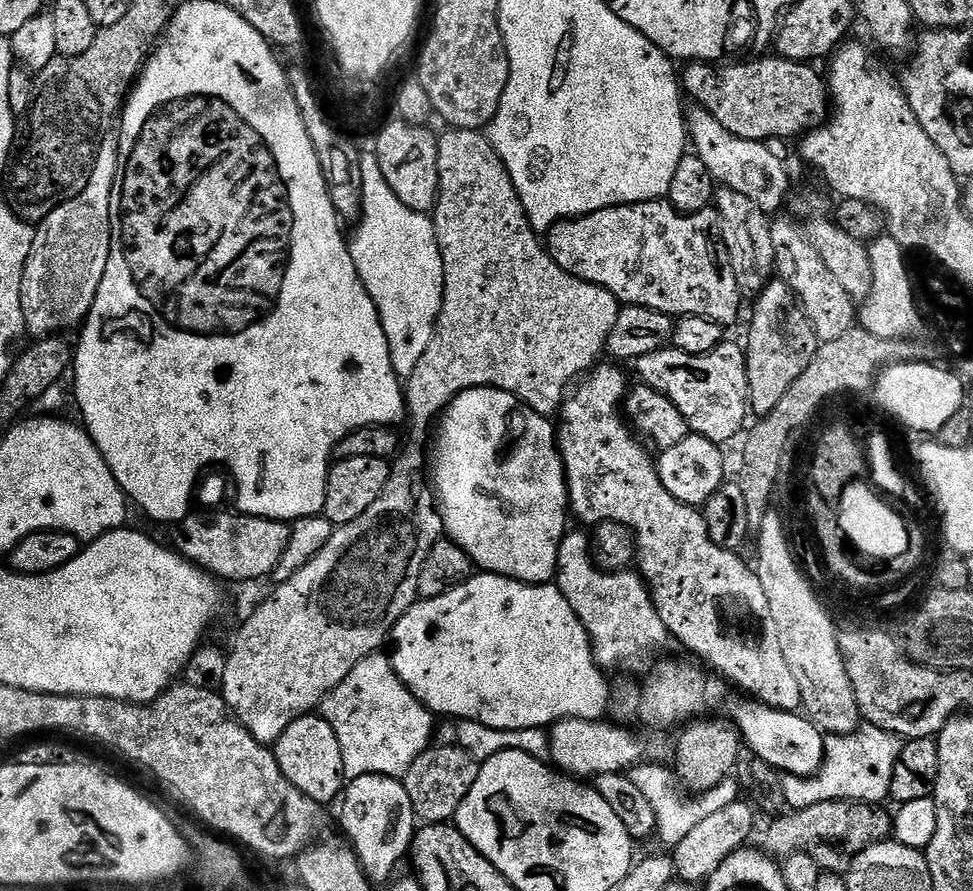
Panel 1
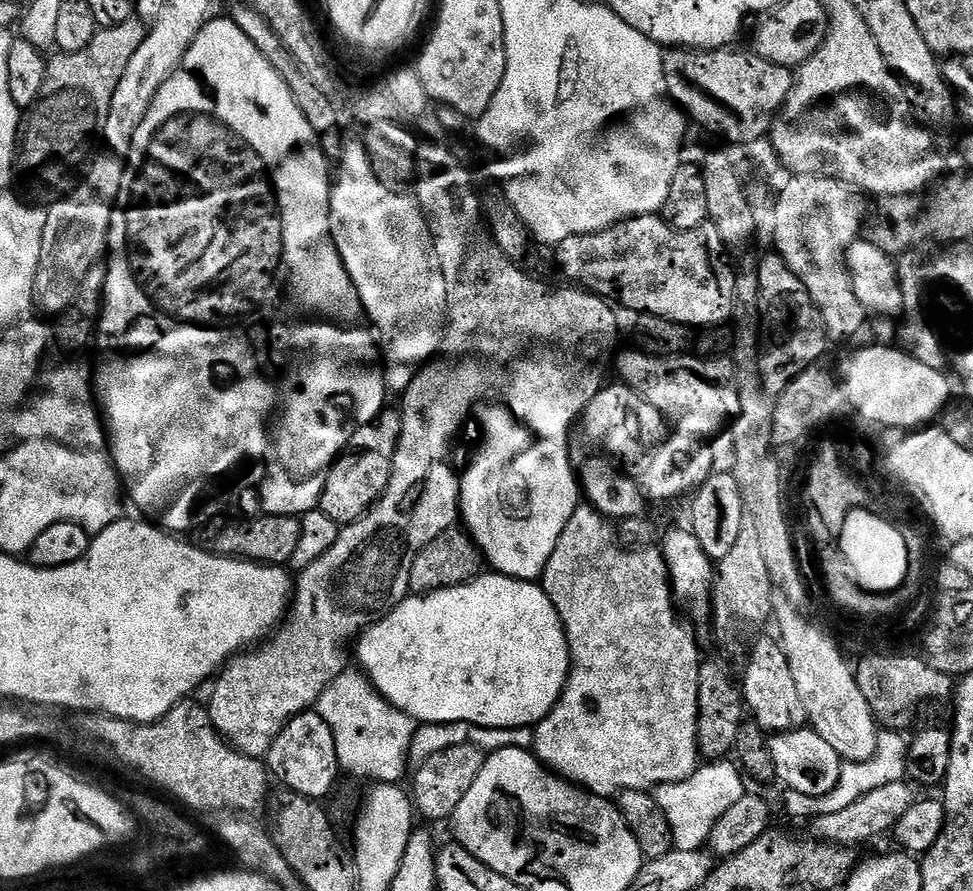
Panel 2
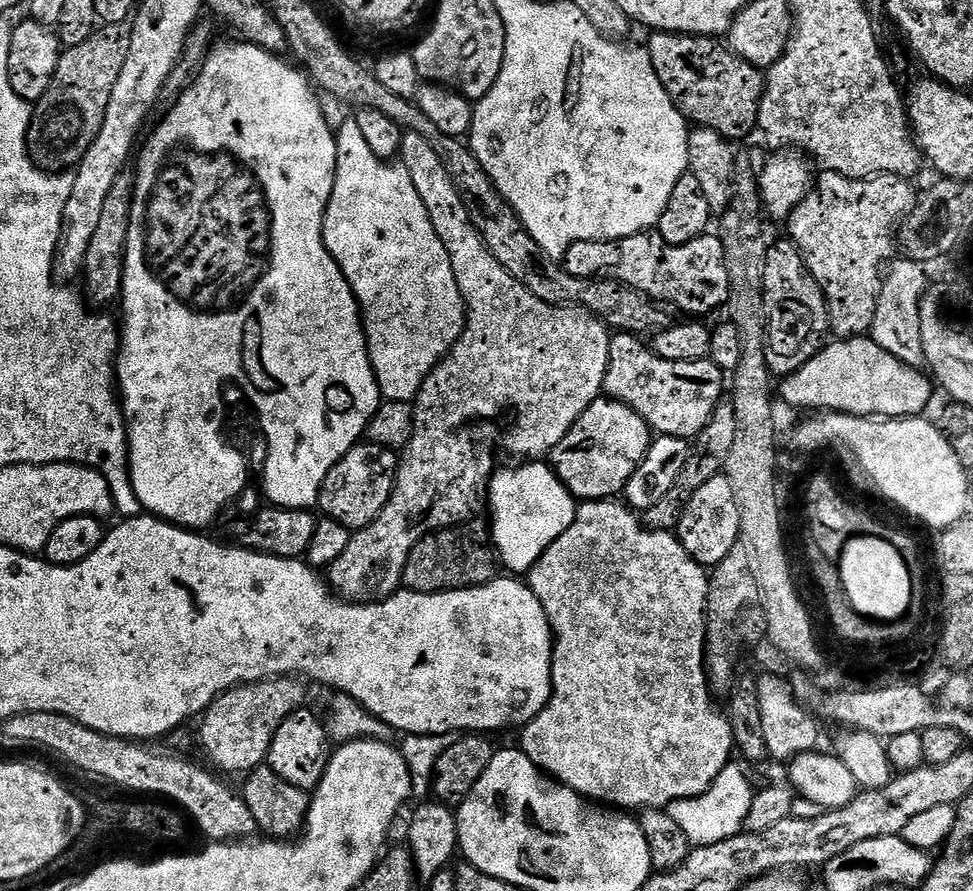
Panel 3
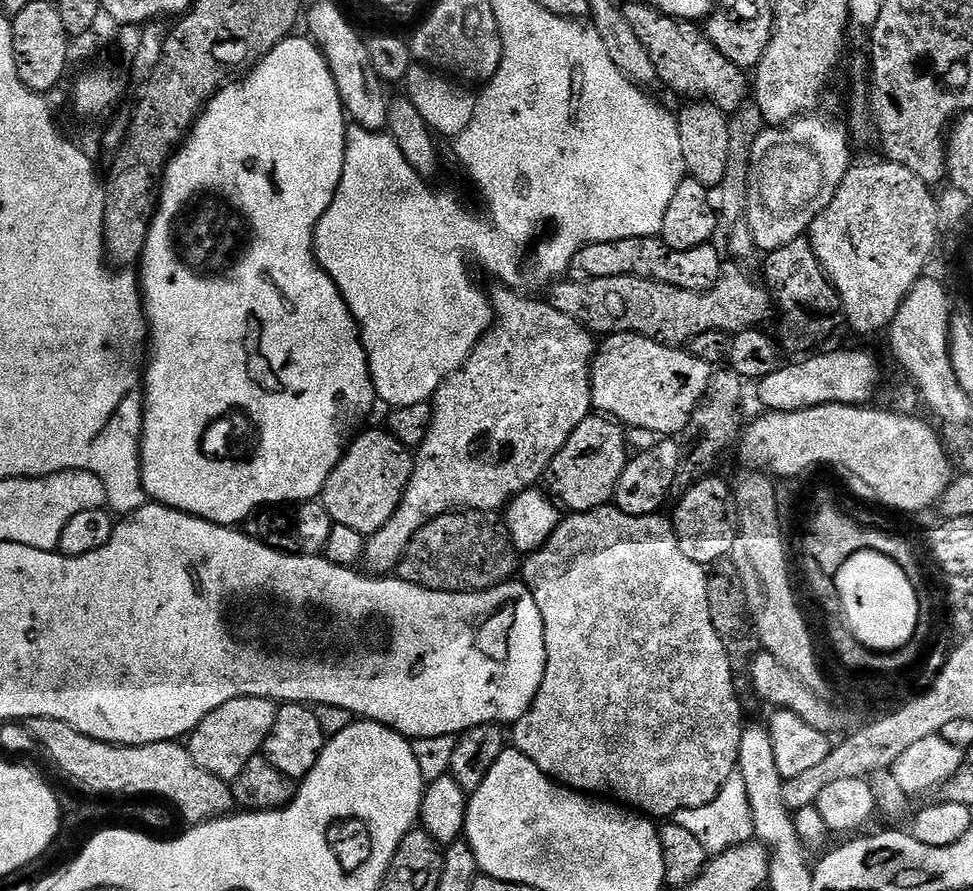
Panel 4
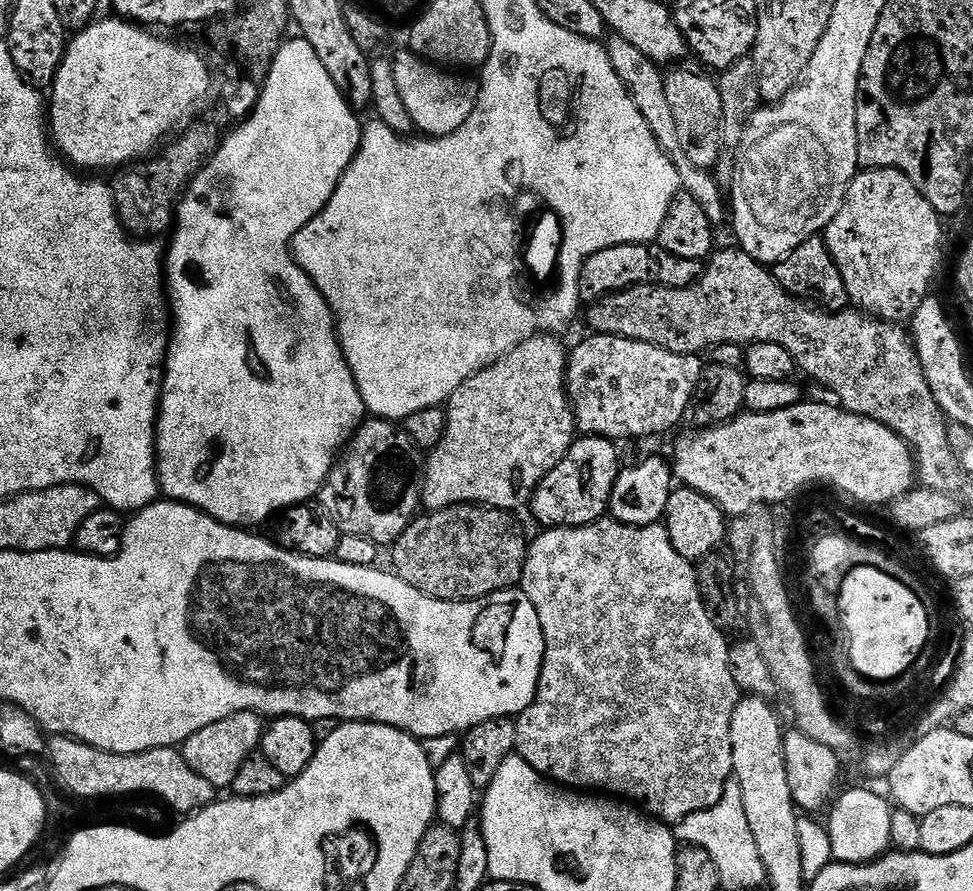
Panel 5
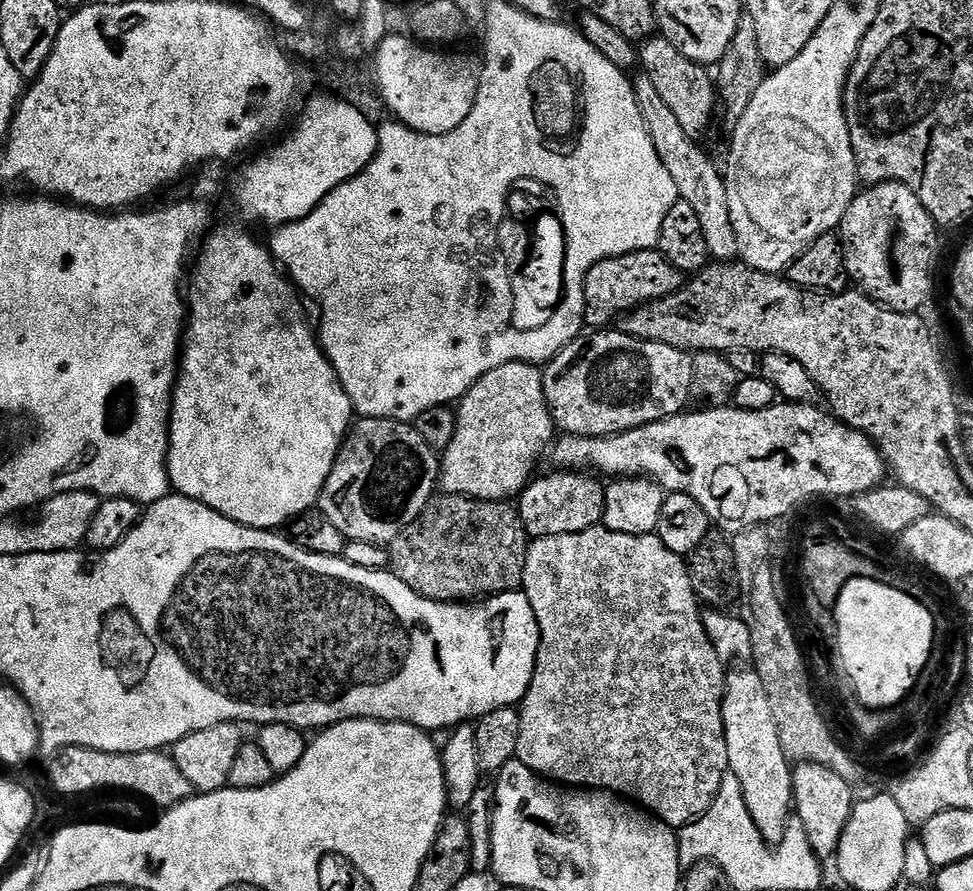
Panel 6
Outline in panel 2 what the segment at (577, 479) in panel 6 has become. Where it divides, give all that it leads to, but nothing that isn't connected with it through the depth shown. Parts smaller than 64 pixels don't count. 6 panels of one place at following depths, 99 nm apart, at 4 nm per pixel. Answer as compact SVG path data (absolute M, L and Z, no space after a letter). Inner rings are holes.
M619 382L611 384L601 388L598 394L594 394L594 398L586 406L583 416L571 433L570 441L572 440L573 444L571 447L573 449L576 447L580 452L592 452L597 448L600 451L597 453L607 454L625 469L643 469L650 457L668 439L670 425L663 414L654 410L654 406L650 406L650 402L646 402L646 398L638 395L633 388Z

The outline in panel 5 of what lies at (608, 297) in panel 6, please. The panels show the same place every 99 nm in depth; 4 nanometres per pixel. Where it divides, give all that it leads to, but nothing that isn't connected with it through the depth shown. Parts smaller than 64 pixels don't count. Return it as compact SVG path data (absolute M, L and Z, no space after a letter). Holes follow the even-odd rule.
M659 243L619 244L606 250L598 250L598 254L590 254L586 258L580 275L580 299L584 302L593 302L612 292L621 292L624 288L634 288L640 284L689 288L701 274L701 261L678 258L665 248L661 248Z

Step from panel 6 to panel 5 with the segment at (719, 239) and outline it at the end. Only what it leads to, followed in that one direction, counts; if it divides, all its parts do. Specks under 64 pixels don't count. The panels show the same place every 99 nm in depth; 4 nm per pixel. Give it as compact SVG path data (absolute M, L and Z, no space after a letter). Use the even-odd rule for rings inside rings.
M615 34L607 37L606 47L610 66L614 66L614 74L618 74L622 86L626 86L634 106L638 106L646 126L650 126L650 134L654 134L660 149L674 162L674 166L680 175L681 189L701 203L706 218L710 218L713 226L720 226L723 220L725 223L730 216L730 204L726 199L725 189L718 186L715 175L709 169L694 166L694 162L690 162L690 158L686 158L686 153L683 152L678 139L678 129L674 122L674 114L670 110L670 102L666 99L664 72L661 65L654 63L650 58L646 58L646 54L642 54L642 50L630 46L630 42L626 42L626 38Z

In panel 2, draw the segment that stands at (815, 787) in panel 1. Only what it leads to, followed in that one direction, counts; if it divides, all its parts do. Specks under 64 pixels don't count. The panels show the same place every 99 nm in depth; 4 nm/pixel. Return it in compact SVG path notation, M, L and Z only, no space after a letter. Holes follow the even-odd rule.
M881 731L876 738L876 753L868 760L848 762L840 769L838 786L830 790L825 796L807 796L797 792L788 792L785 795L784 804L792 816L808 816L815 818L822 814L834 814L837 810L846 810L846 806L858 802L862 794L870 794L872 790L878 790L880 786L890 786L890 782L904 780L906 776L906 761L908 758L908 740L900 737L896 732Z

